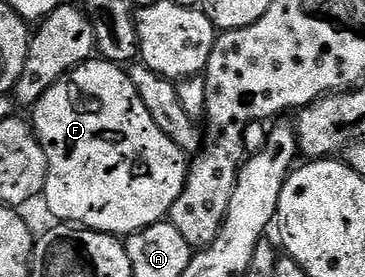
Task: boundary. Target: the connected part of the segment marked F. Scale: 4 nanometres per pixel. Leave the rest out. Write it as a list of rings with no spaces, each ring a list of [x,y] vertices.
[[[91,59],[82,65],[77,65],[59,81],[52,83],[52,87],[48,87],[48,91],[44,91],[44,95],[32,106],[32,113],[34,113],[32,128],[34,134],[38,136],[38,142],[48,163],[44,202],[46,201],[47,211],[55,217],[53,219],[55,222],[73,223],[84,229],[95,229],[97,233],[129,235],[165,222],[169,218],[172,203],[176,203],[176,199],[180,199],[180,195],[184,191],[188,157],[180,147],[176,147],[176,143],[172,143],[172,139],[168,139],[168,135],[164,135],[164,131],[160,131],[160,127],[156,127],[156,119],[152,119],[152,115],[148,115],[148,107],[144,107],[144,99],[140,99],[129,72],[121,64],[105,59]]]

